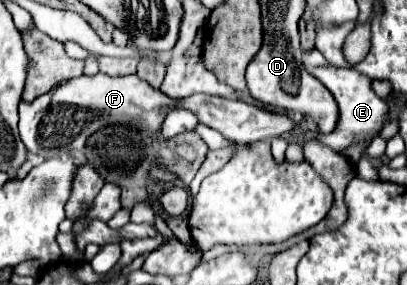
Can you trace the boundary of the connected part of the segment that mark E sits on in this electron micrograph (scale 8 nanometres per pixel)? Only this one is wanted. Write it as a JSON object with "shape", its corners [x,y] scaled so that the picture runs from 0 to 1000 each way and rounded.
{"shape":[[[779,235],[764,249],[828,347],[833,368],[833,432],[818,467],[789,474],[789,495],[808,509],[823,530],[857,523],[857,509],[877,509],[887,495],[907,495],[926,481],[951,432],[951,396],[956,375],[941,347],[931,347],[912,305],[912,277],[882,256],[872,235],[848,235],[848,242],[823,242],[823,235]]]}

